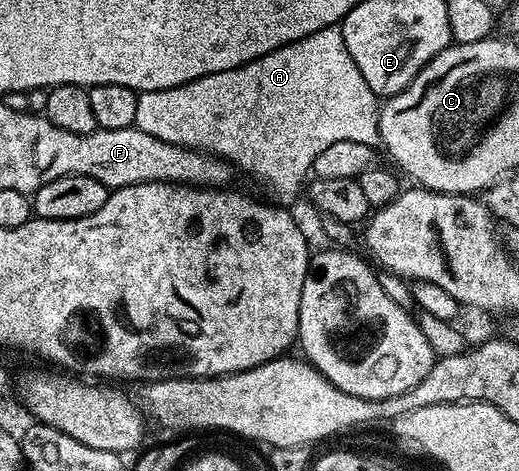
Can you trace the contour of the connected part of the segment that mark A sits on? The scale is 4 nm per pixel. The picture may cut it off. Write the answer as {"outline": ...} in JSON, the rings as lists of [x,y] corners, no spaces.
{"outline":[[[335,26],[316,30],[316,34],[280,46],[272,50],[272,54],[264,54],[244,66],[220,70],[220,74],[208,74],[168,90],[139,92],[134,127],[144,130],[144,134],[152,134],[152,138],[160,138],[160,142],[172,142],[194,152],[217,156],[237,171],[239,168],[255,176],[283,200],[279,200],[283,205],[290,206],[298,196],[302,179],[304,184],[316,158],[320,158],[320,153],[328,150],[332,142],[379,143],[379,107],[380,98],[372,86],[364,82],[360,66],[352,62],[352,54],[348,54],[348,46],[344,46],[341,27]]]}

